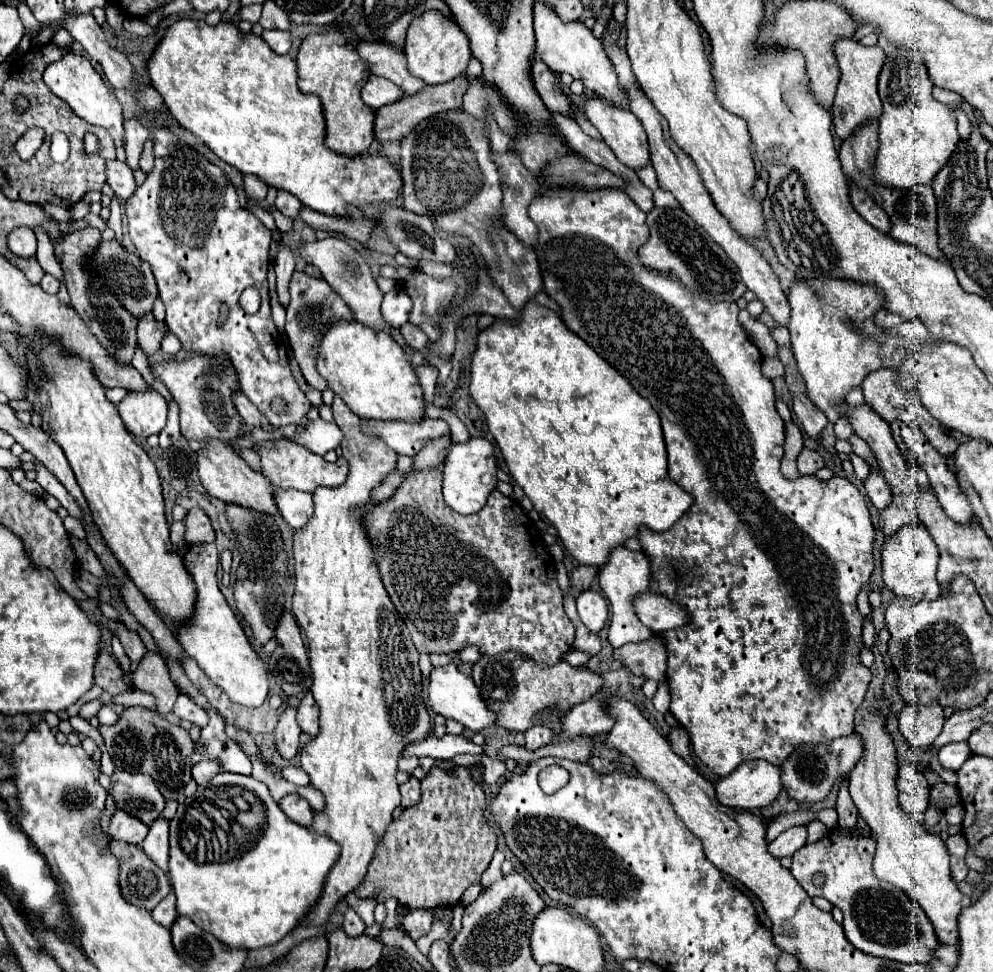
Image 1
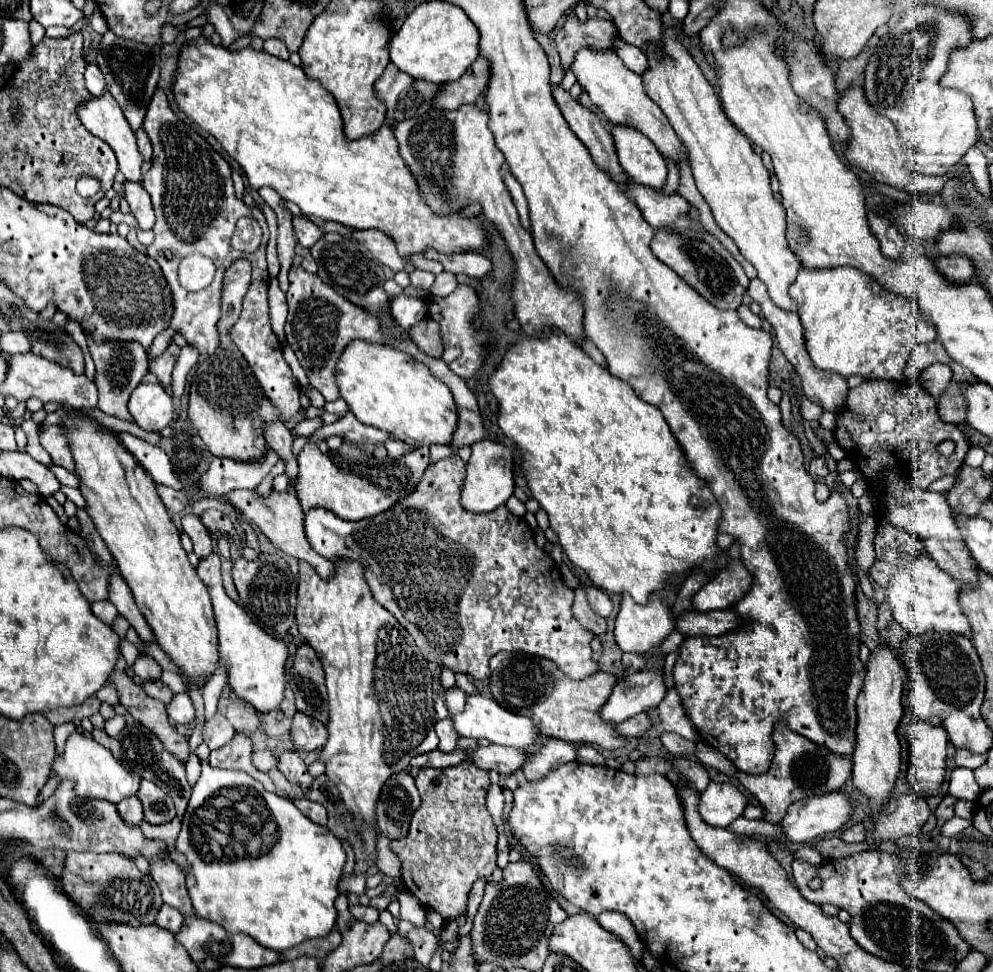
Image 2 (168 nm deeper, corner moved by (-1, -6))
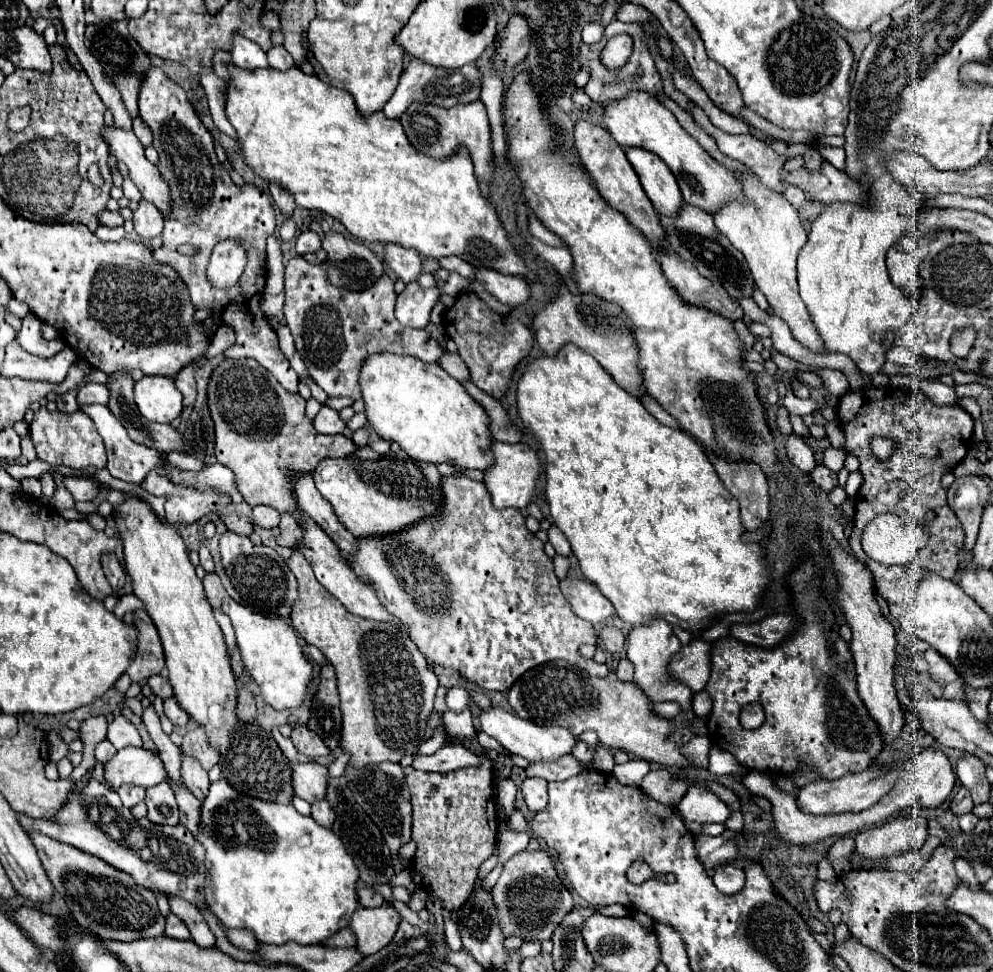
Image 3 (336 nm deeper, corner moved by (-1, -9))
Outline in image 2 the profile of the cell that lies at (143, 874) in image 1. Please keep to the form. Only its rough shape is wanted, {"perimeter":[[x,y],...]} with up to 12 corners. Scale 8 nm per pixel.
{"perimeter":[[118,852],[64,858],[64,892],[92,918],[154,924],[162,894]]}

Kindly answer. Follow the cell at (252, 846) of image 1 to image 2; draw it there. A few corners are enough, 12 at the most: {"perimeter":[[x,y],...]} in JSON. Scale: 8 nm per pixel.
{"perimeter":[[202,762],[176,852],[198,918],[326,936],[342,842]]}

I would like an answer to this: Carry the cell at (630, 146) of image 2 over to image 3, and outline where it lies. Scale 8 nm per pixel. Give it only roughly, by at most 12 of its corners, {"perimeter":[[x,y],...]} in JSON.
{"perimeter":[[634,147],[626,157],[654,209],[674,217],[684,201],[658,155]]}

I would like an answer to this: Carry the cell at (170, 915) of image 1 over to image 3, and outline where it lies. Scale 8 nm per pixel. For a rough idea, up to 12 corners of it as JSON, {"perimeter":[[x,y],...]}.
{"perimeter":[[174,913],[166,917],[166,935],[190,939],[190,931]]}

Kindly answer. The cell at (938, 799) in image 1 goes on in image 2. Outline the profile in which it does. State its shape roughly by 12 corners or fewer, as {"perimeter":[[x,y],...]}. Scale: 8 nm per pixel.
{"perimeter":[[956,800],[956,816],[970,820],[974,802]]}

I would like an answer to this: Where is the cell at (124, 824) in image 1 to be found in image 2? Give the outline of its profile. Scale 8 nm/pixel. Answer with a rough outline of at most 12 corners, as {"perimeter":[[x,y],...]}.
{"perimeter":[[136,796],[122,800],[118,814],[130,826],[144,820],[142,804]]}

